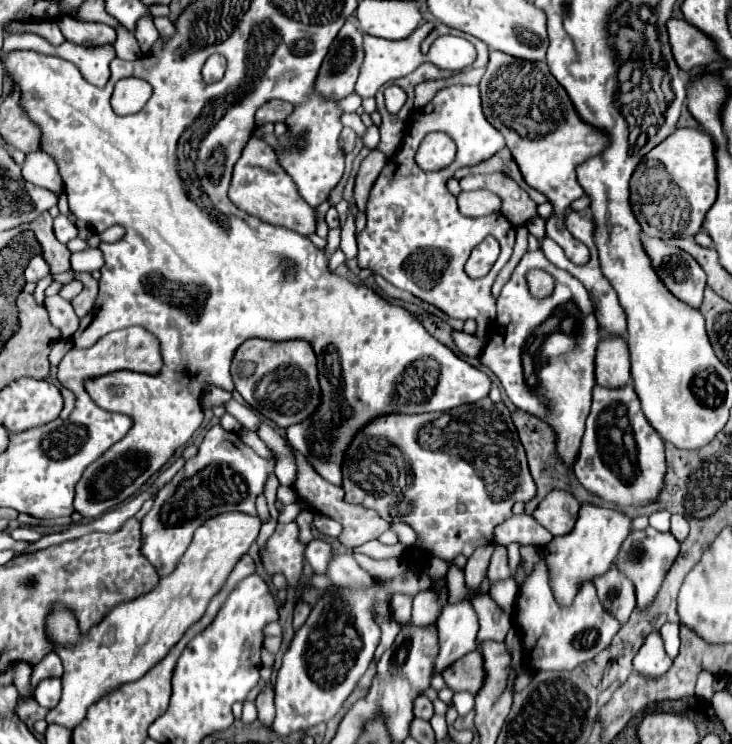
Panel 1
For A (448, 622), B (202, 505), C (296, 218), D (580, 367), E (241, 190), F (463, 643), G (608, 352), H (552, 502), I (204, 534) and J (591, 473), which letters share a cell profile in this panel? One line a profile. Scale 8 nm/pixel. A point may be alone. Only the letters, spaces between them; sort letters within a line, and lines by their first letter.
A F
B
C E
D
G
H
I
J

